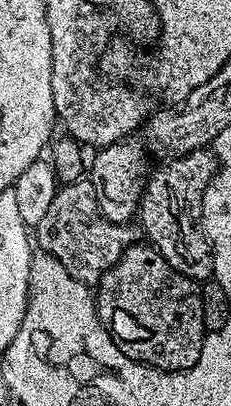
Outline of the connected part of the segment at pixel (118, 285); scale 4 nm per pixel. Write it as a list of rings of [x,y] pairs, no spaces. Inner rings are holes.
[[[134,245],[121,254],[121,260],[107,273],[95,287],[97,316],[101,324],[109,330],[117,348],[136,363],[158,367],[161,371],[186,371],[199,361],[203,341],[207,334],[203,321],[203,301],[198,284],[183,273],[176,271],[152,245]]]

